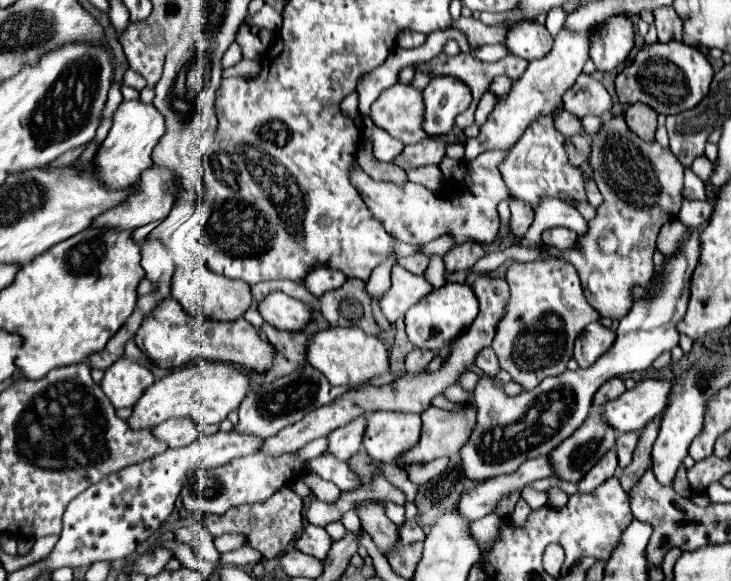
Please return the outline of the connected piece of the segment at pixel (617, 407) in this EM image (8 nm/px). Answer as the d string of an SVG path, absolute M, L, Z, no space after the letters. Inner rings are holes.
M643 378L635 384L635 388L625 390L619 398L607 402L603 406L603 416L621 432L639 432L647 426L647 422L665 412L669 406L669 392L669 380Z

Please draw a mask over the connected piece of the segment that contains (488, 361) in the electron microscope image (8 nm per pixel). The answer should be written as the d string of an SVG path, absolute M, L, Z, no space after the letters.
M485 346L477 358L475 358L475 366L481 370L481 372L487 372L489 376L495 376L497 370L499 370L499 364L497 364L497 356L493 352L491 346Z

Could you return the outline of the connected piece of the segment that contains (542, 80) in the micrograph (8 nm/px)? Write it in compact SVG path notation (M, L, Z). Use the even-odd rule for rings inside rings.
M561 28L559 34L555 36L553 50L541 60L529 62L523 76L513 82L513 88L505 96L505 100L501 100L495 106L495 110L489 114L489 120L481 126L479 136L467 140L465 160L473 160L491 148L511 148L531 122L535 122L541 114L553 112L561 104L565 90L571 88L571 84L581 74L583 64L589 60L591 36L593 36L593 28L583 32L571 32L567 28Z

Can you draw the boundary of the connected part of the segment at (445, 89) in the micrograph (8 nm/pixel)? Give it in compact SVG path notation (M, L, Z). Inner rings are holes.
M437 76L423 88L423 130L427 136L441 136L447 134L453 124L455 116L467 110L471 104L471 94L459 80L451 80L451 76Z

